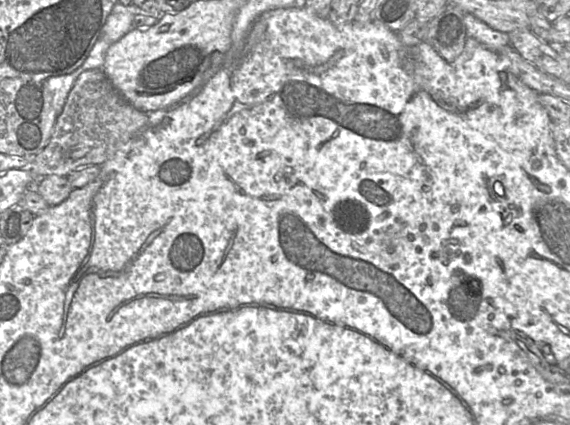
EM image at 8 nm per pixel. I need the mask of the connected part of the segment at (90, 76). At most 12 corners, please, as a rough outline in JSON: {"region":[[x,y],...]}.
{"region":[[102,68],[70,90],[35,177],[102,165],[148,113]]}

